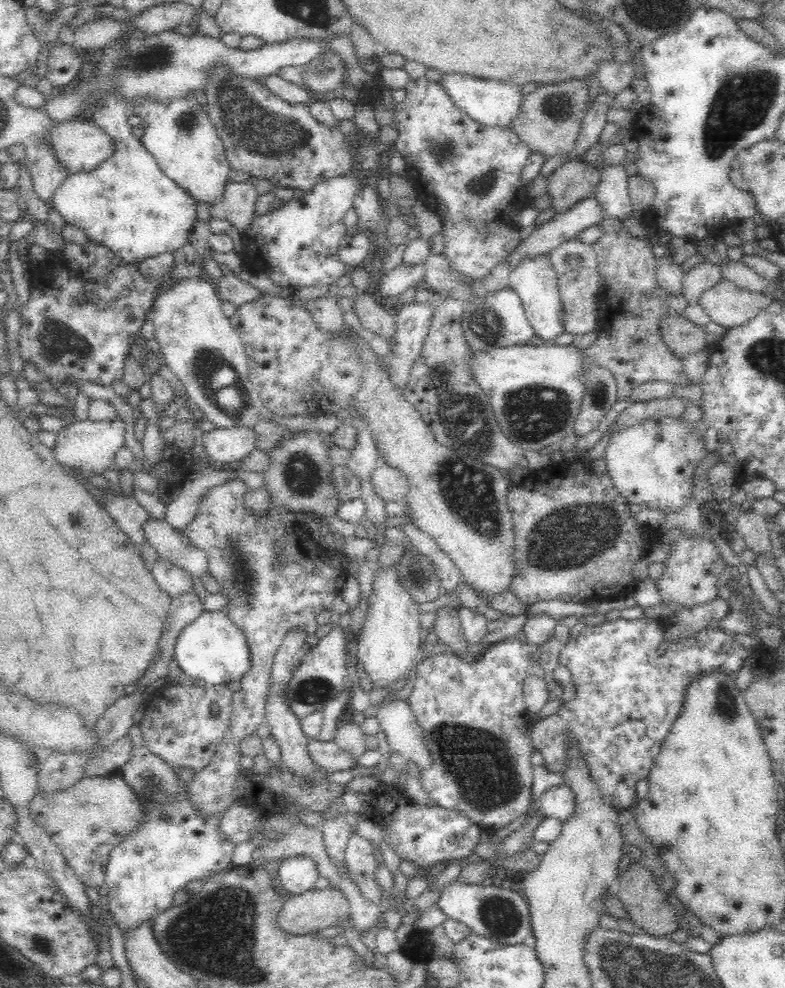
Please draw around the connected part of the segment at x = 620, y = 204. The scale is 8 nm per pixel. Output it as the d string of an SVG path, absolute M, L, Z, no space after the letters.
M604 164L599 168L600 184L594 198L604 210L604 216L624 219L634 211L629 194L629 177L622 164Z

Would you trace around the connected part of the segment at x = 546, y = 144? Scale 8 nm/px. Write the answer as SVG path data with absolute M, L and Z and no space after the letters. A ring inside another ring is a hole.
M568 79L554 84L539 85L536 89L525 95L520 104L520 112L516 114L516 118L512 120L512 129L520 137L520 140L529 146L531 152L539 152L544 157L550 159L556 154L564 154L569 157L568 152L574 148L576 138L580 134L580 124L587 113L586 100L592 92L586 81L582 79Z

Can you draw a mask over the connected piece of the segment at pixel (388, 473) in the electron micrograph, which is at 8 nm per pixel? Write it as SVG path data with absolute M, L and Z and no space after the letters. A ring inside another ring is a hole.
M385 462L380 463L378 468L372 471L370 481L372 481L375 493L383 498L386 503L390 500L394 502L402 501L404 494L410 490L408 477L404 476L400 469L391 467Z

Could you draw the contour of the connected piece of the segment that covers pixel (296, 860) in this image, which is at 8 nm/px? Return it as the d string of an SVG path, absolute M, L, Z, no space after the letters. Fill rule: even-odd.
M306 855L284 858L277 872L281 886L279 892L286 892L285 896L299 895L312 889L319 878L316 861Z

